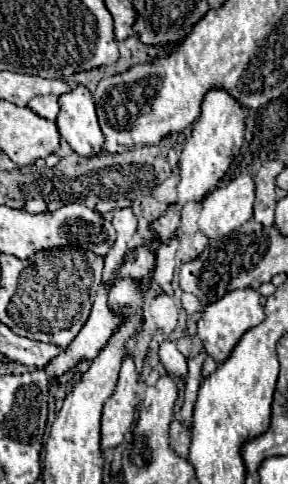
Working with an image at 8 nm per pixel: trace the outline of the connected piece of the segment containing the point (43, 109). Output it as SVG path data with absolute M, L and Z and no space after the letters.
M38 95L28 103L28 107L46 119L56 119L60 113L60 105L58 105L56 95Z

